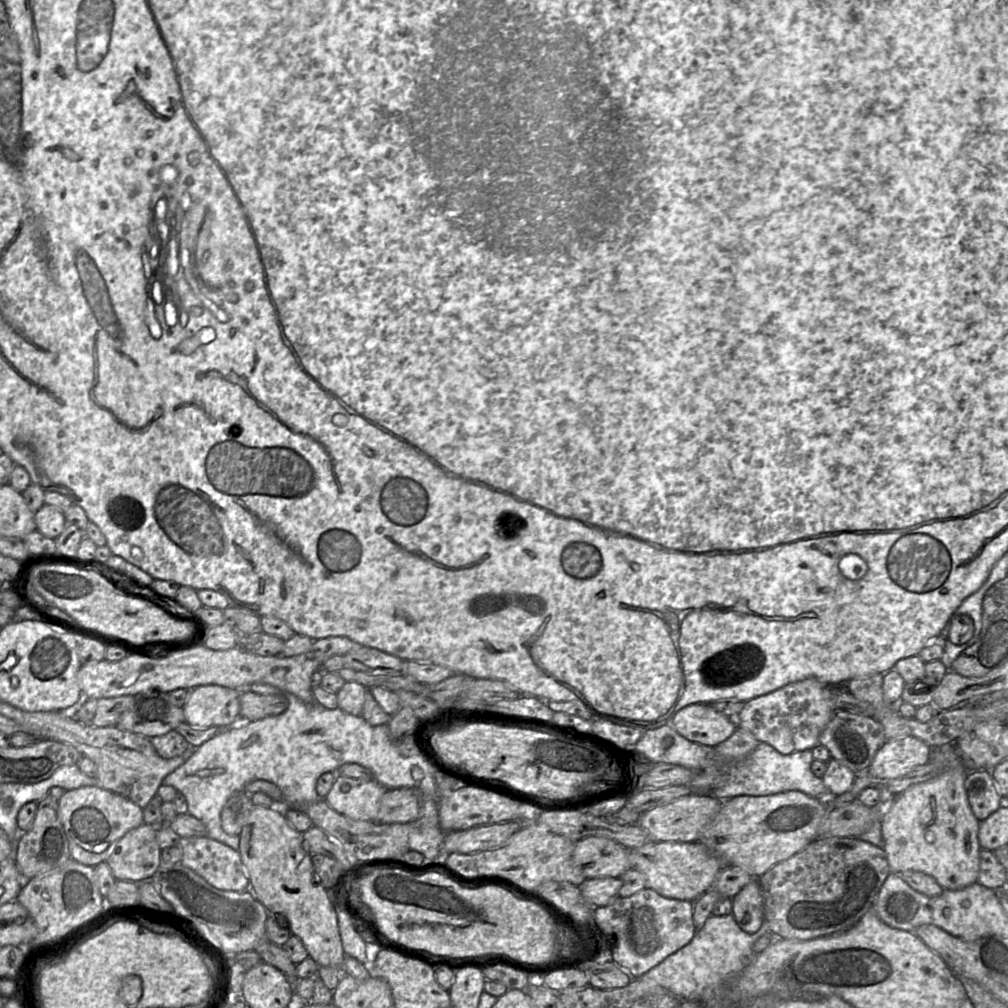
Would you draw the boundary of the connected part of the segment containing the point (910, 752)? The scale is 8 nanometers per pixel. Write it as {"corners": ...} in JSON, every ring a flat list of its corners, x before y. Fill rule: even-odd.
{"corners":[[915,737,886,741,874,755,867,772,875,781,905,776,930,760,931,747]]}

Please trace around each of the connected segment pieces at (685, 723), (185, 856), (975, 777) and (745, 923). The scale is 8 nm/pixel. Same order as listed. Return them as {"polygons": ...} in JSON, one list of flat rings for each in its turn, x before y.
{"polygons":[[[692,704,682,708,670,720,670,726,683,738,715,747,737,729,734,719,720,714,708,704]],[[208,836,181,837,179,846,182,848,181,864,193,870,213,887,234,892,245,892,249,889,248,875,239,851]],[[989,771,968,772,964,786,971,810,980,822,1000,808,1002,796]],[[757,879,732,898,732,915,744,932,753,934,760,929,764,922,764,898]]]}

